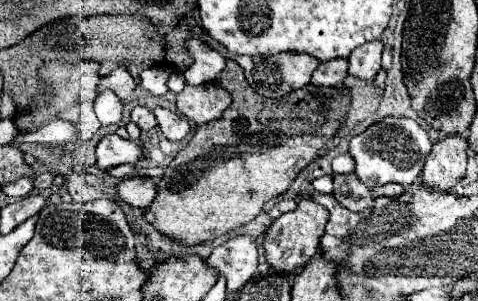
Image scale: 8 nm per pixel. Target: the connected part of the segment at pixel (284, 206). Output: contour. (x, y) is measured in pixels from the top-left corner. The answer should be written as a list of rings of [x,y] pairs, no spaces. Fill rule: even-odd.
[[[280,200],[268,214],[270,214],[270,218],[272,220],[276,220],[276,218],[280,218],[282,214],[286,214],[286,212],[290,212],[290,210],[296,210],[296,202],[294,200]]]

